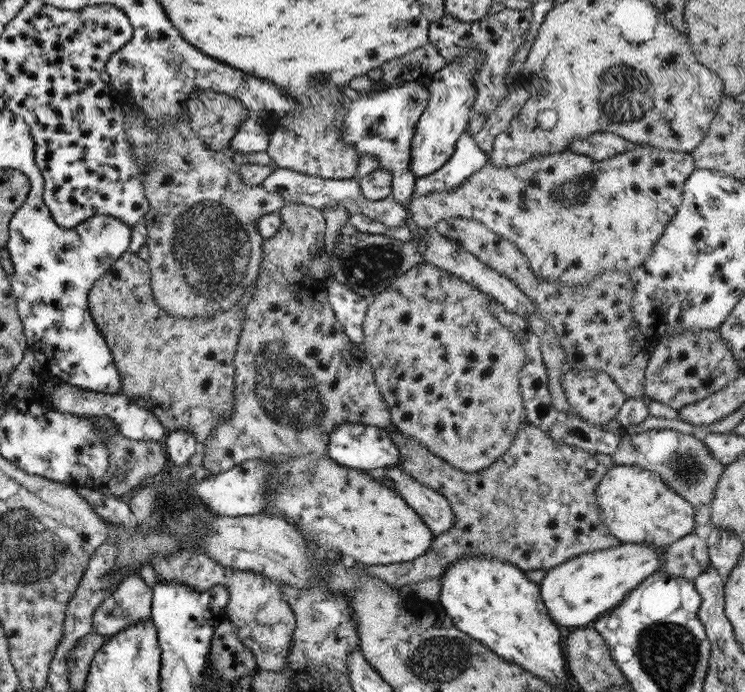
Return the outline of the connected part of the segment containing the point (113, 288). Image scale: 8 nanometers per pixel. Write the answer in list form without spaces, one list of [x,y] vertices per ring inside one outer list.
[[[125,251],[117,261],[93,284],[87,296],[87,310],[92,322],[106,342],[119,373],[122,395],[141,409],[158,418],[165,430],[185,430],[195,438],[197,450],[205,438],[225,416],[234,409],[233,354],[245,323],[243,309],[234,305],[225,312],[186,319],[167,315],[153,301],[150,290],[148,264],[136,254]]]

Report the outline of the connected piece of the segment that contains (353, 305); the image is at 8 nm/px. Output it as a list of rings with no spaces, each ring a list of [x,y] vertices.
[[[327,278],[323,281],[324,298],[327,300],[334,317],[342,328],[349,341],[361,347],[362,320],[369,304],[369,300],[363,299],[359,294],[353,293],[335,280]]]

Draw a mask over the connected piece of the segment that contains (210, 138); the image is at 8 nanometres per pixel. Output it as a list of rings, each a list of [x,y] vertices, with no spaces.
[[[195,89],[187,95],[185,102],[187,102],[186,113],[189,115],[191,131],[203,141],[205,147],[213,151],[225,151],[229,140],[235,136],[237,128],[241,126],[239,122],[243,122],[249,114],[249,109],[241,101],[211,89],[203,89],[203,91]]]

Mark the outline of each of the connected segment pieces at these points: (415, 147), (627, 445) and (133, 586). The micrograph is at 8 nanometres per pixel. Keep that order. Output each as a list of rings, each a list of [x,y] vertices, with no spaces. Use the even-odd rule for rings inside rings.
[[[469,50],[461,54],[461,59],[457,63],[449,63],[435,74],[425,79],[426,88],[429,91],[427,104],[416,120],[413,138],[411,139],[411,158],[409,159],[409,172],[415,176],[415,179],[421,176],[427,176],[435,172],[438,168],[445,165],[453,152],[455,141],[459,135],[468,128],[467,122],[472,114],[472,104],[475,101],[475,86],[473,86],[473,73],[482,62],[483,54],[481,50]]]
[[[649,429],[640,433],[624,434],[610,458],[614,465],[639,466],[657,474],[661,482],[669,486],[669,490],[679,494],[694,509],[699,504],[705,506],[713,500],[713,490],[725,466],[711,455],[709,447],[701,439],[673,429]]]
[[[139,573],[125,575],[93,611],[93,633],[110,637],[135,621],[150,619],[152,590]]]

